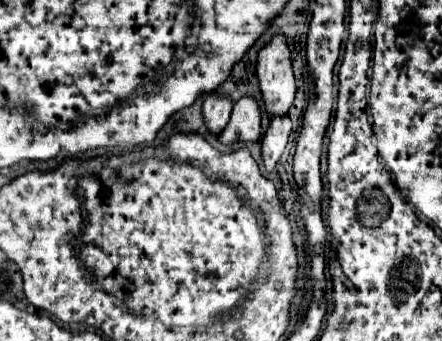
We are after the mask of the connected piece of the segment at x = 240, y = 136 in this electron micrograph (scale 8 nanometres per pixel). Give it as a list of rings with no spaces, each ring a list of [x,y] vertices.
[[[242,96],[232,110],[230,122],[220,132],[220,140],[224,144],[232,144],[236,140],[258,140],[260,138],[260,106],[256,98]]]

